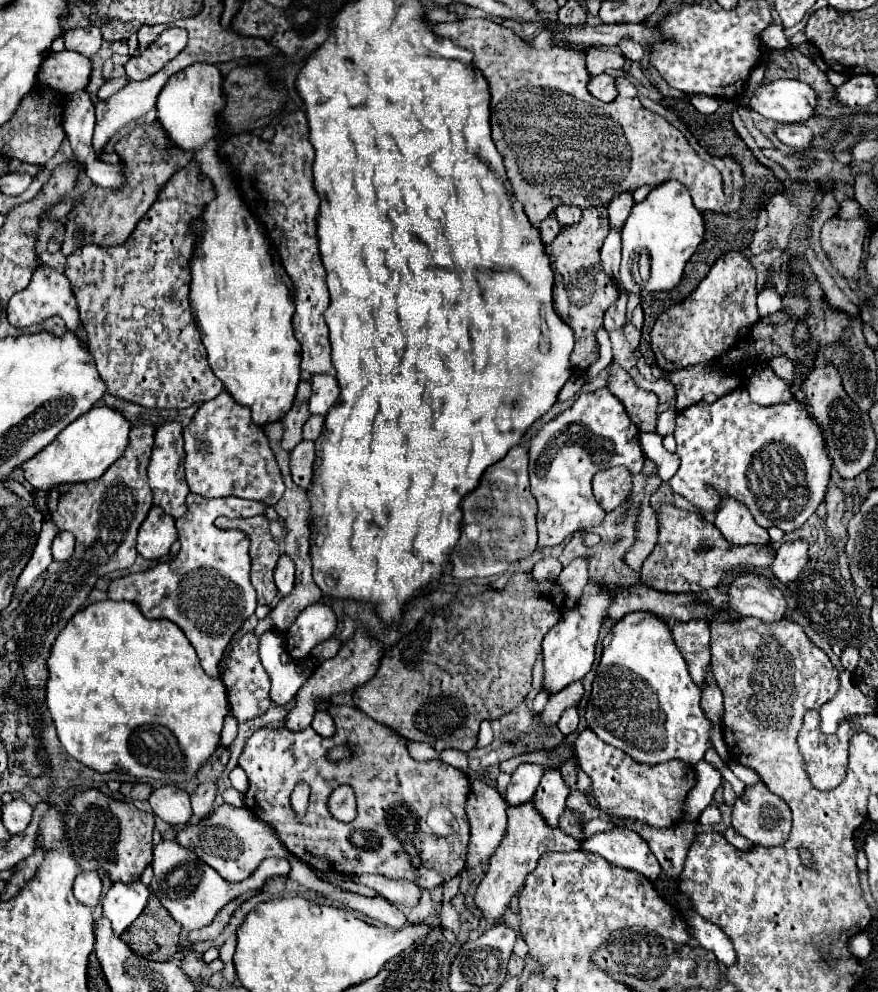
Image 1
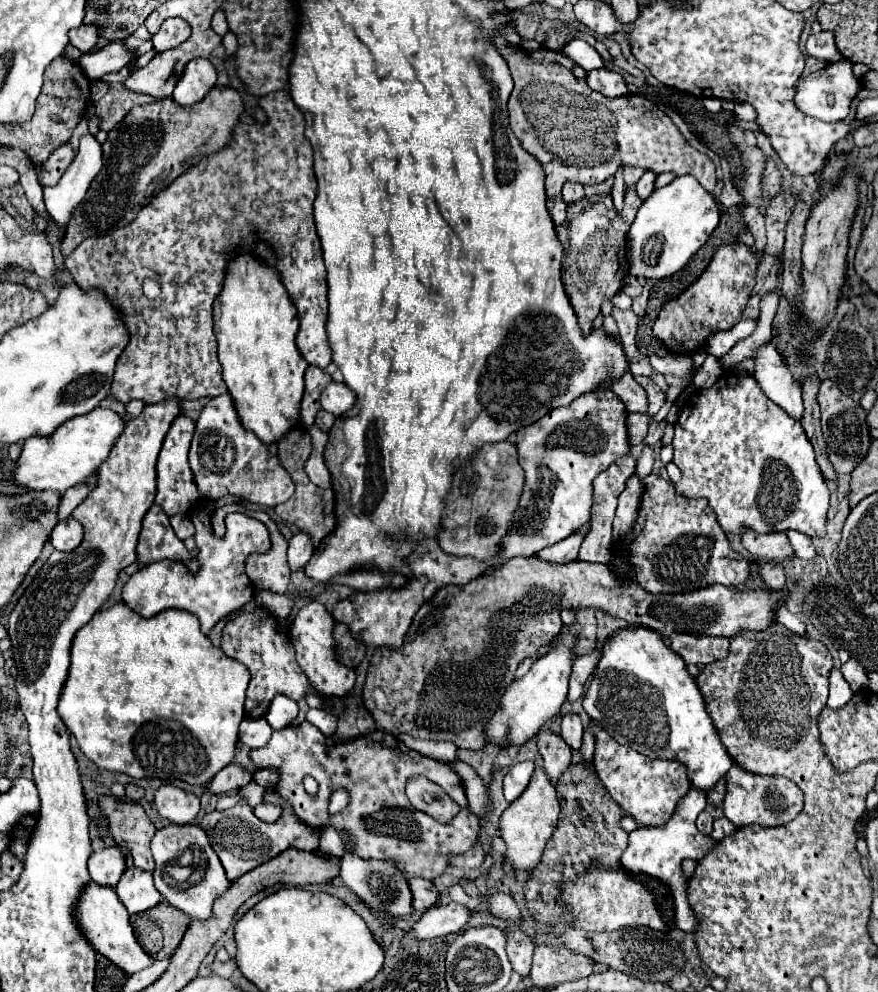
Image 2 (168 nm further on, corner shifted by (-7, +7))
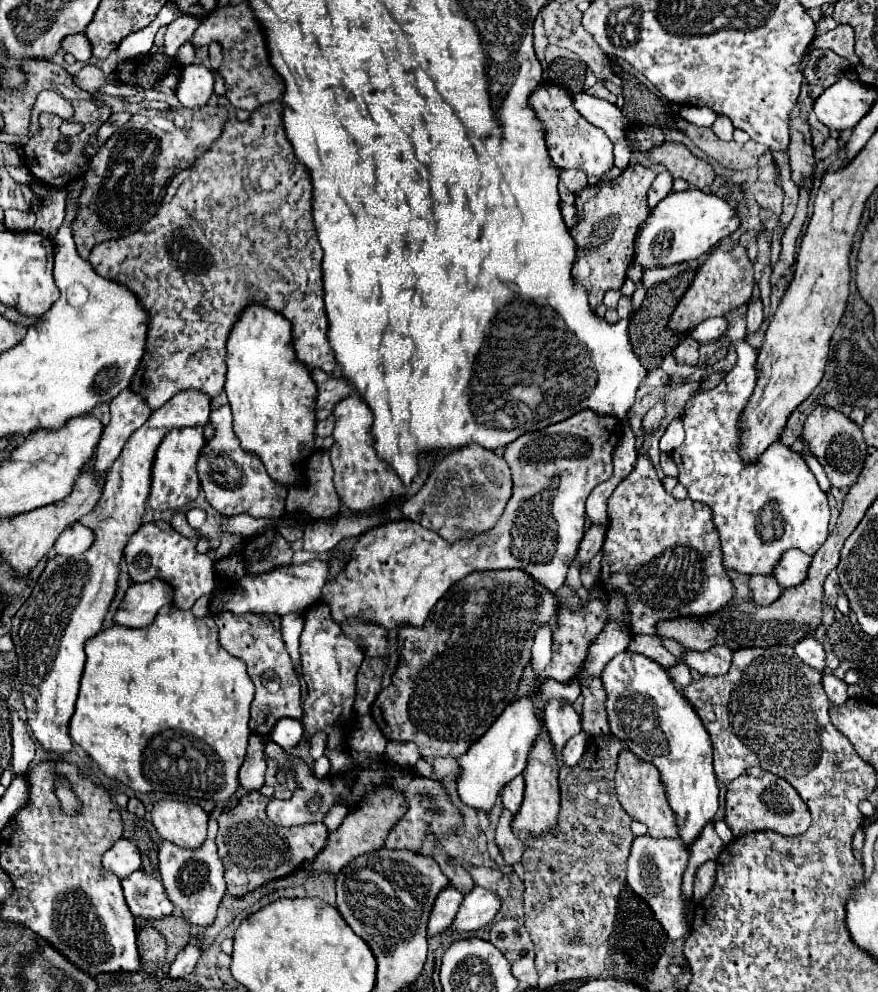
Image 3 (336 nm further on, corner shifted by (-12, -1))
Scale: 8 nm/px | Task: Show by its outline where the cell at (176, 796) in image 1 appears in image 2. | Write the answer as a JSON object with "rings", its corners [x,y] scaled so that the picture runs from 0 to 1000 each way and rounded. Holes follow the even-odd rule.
{"rings":[[[183,792],[177,798],[177,815],[181,823],[202,833],[218,831],[227,819],[227,804],[202,792]]]}

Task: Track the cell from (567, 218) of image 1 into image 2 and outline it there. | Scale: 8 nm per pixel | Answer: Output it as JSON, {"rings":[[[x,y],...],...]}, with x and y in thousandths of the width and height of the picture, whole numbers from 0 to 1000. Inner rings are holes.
{"rings":[[[644,183],[641,185],[641,202],[648,206],[648,204],[655,204],[655,202],[662,202],[666,196],[664,196],[664,188],[657,185],[657,183]]]}

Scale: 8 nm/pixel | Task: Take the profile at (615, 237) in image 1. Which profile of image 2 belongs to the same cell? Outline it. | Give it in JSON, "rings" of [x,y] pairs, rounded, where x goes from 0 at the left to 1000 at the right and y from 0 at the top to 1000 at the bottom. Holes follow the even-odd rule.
{"rings":[[[705,169],[698,177],[698,192],[696,192],[696,198],[698,198],[698,204],[703,210],[710,208],[710,196],[712,196],[712,183],[710,183],[710,169]]]}

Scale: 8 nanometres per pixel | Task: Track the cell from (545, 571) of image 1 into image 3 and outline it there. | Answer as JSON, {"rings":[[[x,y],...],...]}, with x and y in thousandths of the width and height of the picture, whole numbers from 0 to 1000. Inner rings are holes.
{"rings":[[[674,530],[674,532],[665,538],[665,542],[663,542],[654,567],[658,567],[658,569],[667,569],[667,567],[672,567],[672,565],[686,554],[688,538],[690,538],[690,536],[688,536],[683,530]]]}

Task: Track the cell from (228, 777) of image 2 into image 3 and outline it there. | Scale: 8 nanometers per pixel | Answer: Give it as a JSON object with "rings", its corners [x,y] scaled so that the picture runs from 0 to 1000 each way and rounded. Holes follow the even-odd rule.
{"rings":[[[292,740],[285,742],[282,760],[273,774],[273,794],[278,796],[296,796],[301,792],[301,778],[303,778],[301,748],[303,746],[298,746]]]}

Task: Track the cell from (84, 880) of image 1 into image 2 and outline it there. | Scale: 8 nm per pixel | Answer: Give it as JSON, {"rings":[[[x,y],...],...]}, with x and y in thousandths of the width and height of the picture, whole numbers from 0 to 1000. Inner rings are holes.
{"rings":[[[120,853],[115,857],[108,857],[101,865],[101,881],[110,891],[131,893],[142,877],[142,857],[136,853]]]}

